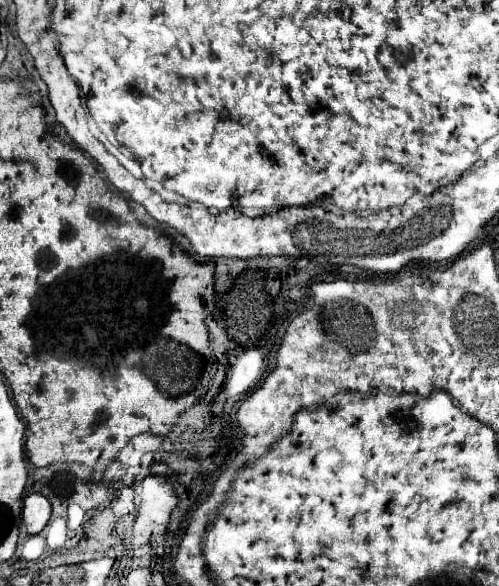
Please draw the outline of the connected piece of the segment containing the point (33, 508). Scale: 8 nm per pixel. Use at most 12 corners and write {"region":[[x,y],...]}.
{"region":[[31,493],[23,499],[23,523],[39,533],[51,517],[51,503]]}

